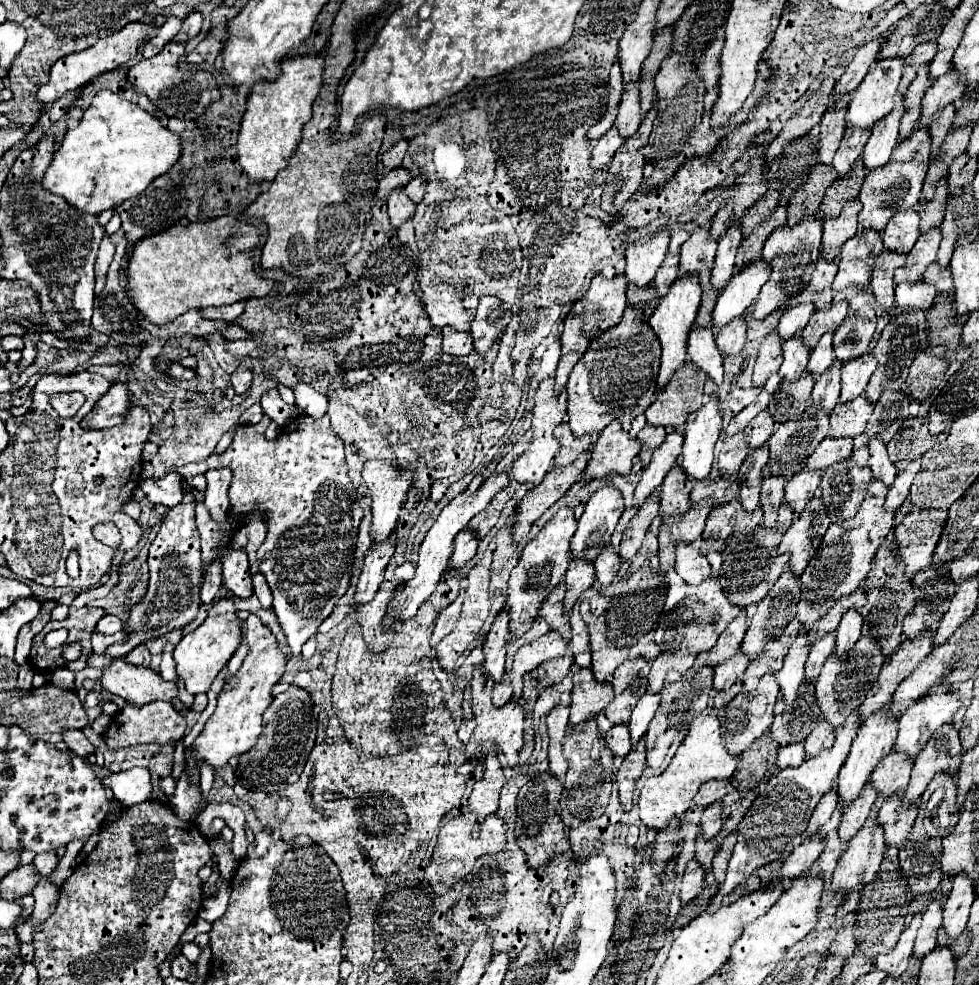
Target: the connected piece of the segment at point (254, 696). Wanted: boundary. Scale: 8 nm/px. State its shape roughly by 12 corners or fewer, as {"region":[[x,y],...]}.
{"region":[[255,614],[249,654],[195,740],[197,766],[255,746],[287,656]]}

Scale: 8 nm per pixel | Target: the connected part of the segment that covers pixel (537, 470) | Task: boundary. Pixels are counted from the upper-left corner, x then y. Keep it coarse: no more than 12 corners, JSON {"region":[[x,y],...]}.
{"region":[[555,374],[535,394],[533,440],[511,464],[519,484],[543,482],[555,466],[553,430],[567,412],[553,390]]}

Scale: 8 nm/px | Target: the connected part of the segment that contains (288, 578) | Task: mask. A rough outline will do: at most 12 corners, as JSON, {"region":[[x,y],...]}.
{"region":[[327,414],[267,416],[191,486],[203,574],[257,508],[273,610],[297,658],[349,588],[363,508]]}

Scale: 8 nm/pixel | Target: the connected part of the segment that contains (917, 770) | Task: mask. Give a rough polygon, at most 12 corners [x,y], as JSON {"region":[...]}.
{"region":[[947,722],[919,752],[905,802],[919,800],[935,774],[957,774],[963,748]]}

